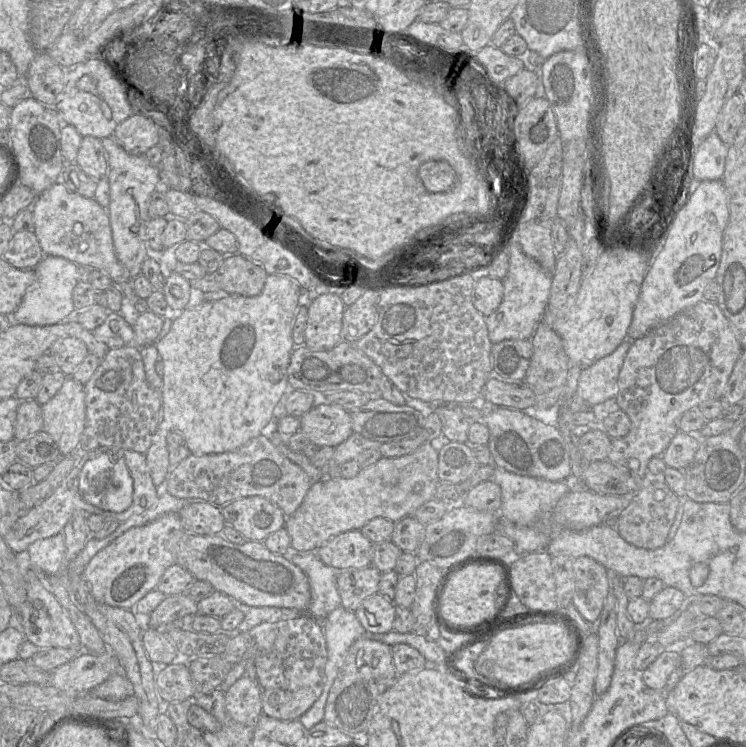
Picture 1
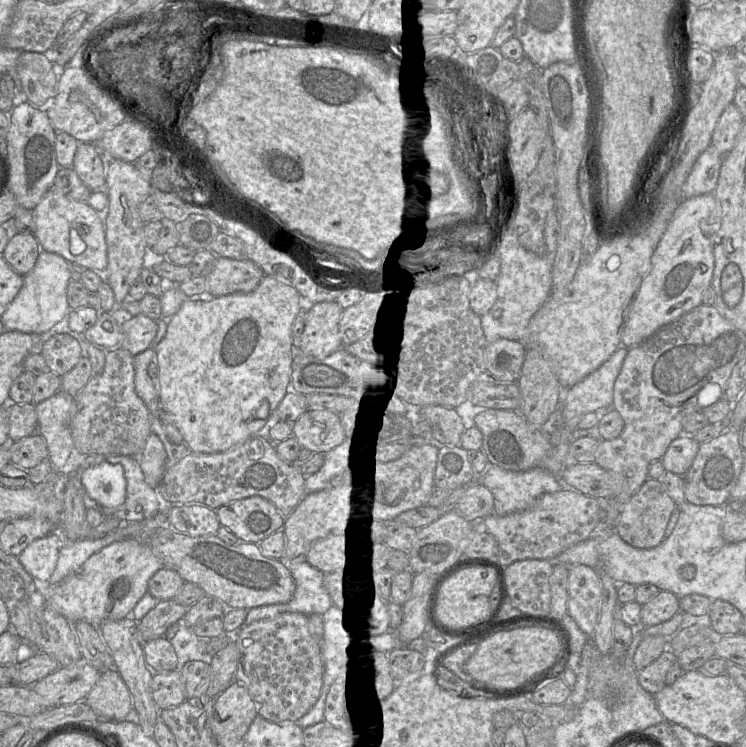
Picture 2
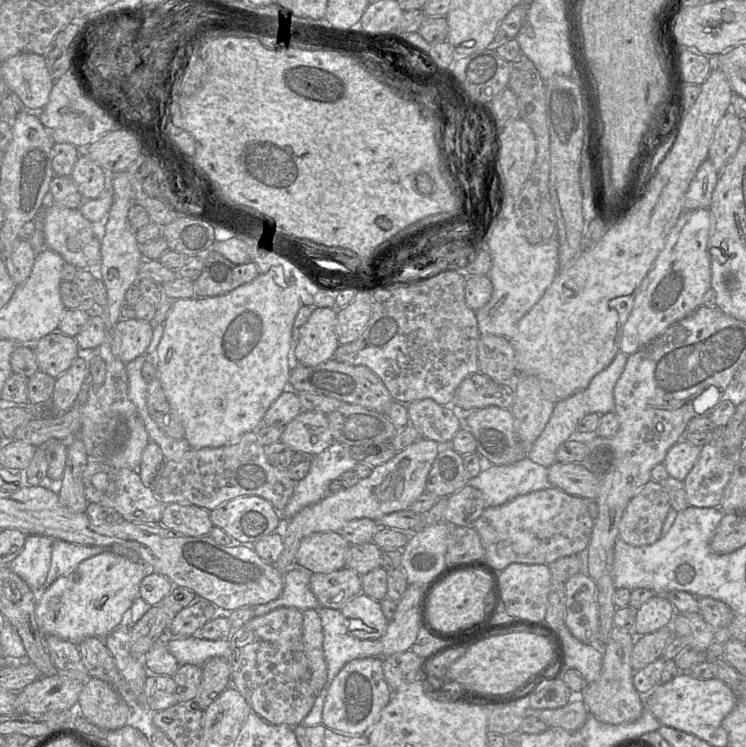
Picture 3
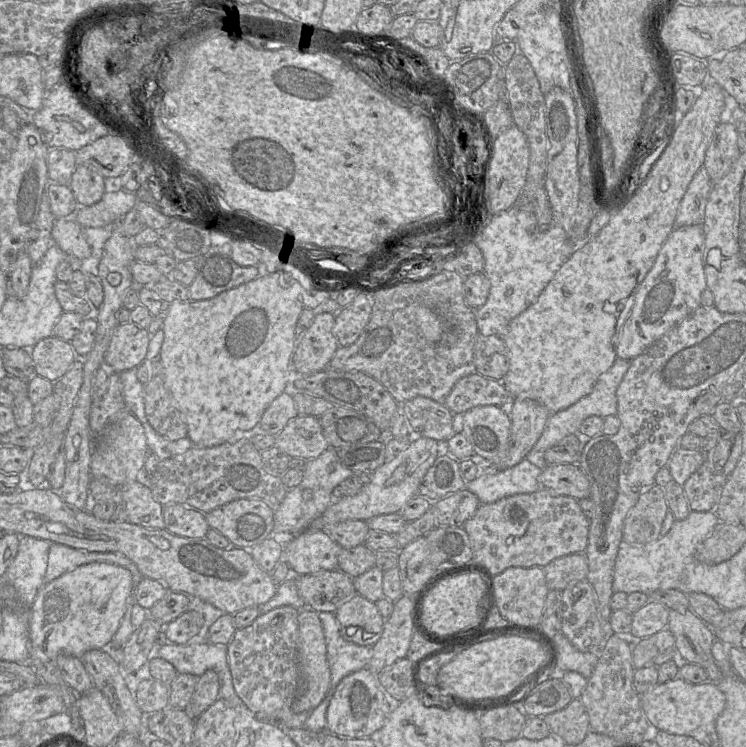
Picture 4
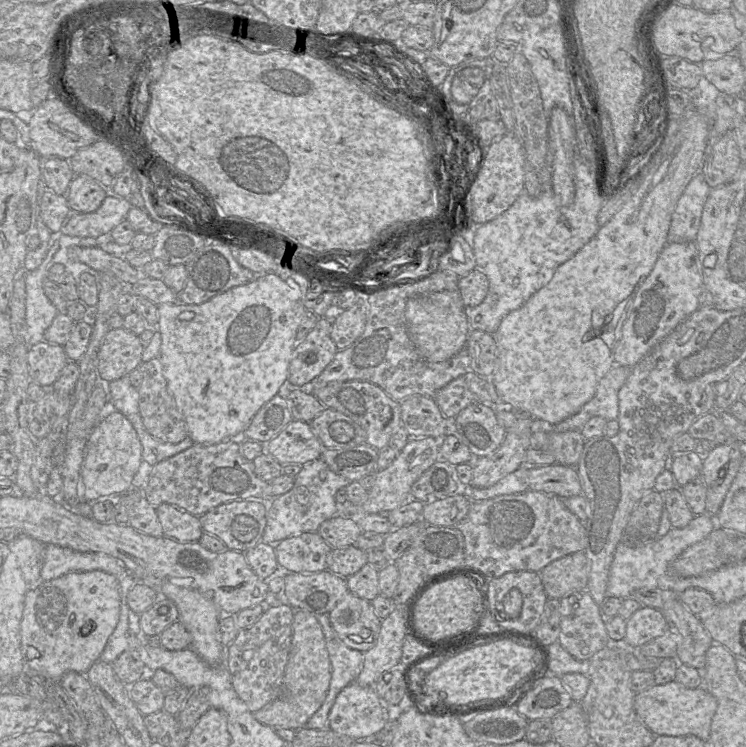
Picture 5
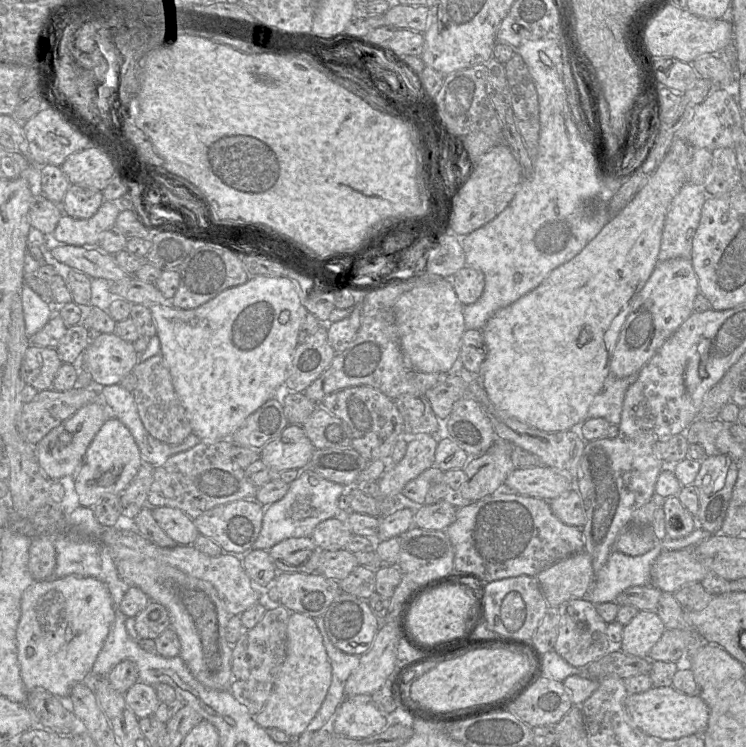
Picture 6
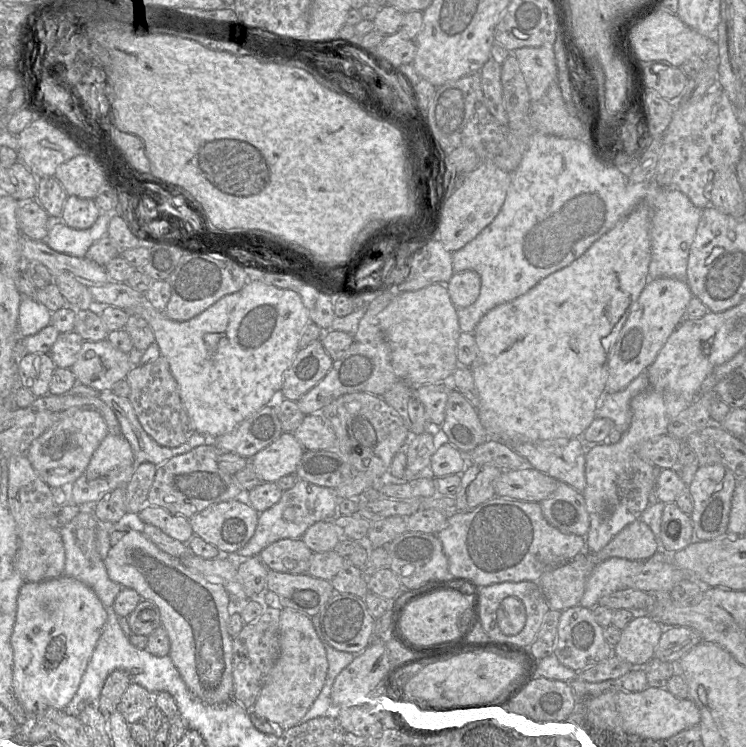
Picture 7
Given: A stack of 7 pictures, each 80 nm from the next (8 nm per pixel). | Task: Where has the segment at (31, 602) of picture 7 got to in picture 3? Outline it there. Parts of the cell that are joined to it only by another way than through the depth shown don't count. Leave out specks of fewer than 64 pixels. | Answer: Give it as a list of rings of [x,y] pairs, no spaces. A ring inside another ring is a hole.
[[[103,552],[82,561],[73,571],[38,593],[35,617],[40,633],[76,645],[88,637],[104,639],[120,625],[129,624],[126,611],[139,595],[140,583],[150,571],[143,562],[113,552]]]

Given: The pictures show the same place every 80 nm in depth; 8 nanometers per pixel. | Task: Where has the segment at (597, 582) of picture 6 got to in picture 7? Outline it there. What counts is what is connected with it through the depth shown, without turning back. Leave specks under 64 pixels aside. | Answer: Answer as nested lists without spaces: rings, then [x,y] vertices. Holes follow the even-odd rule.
[[[618,557],[600,562],[586,581],[579,605],[593,609],[603,596],[628,589],[631,578],[639,571],[643,563],[644,561],[630,561]]]

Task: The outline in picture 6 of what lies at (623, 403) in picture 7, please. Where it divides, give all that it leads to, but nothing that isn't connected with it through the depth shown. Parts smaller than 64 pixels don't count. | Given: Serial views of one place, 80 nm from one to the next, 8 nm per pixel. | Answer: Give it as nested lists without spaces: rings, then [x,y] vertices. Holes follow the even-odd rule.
[[[637,374],[624,378],[610,375],[606,378],[602,390],[595,396],[591,403],[587,419],[604,418],[609,423],[619,425],[623,401],[628,387],[637,379]]]

